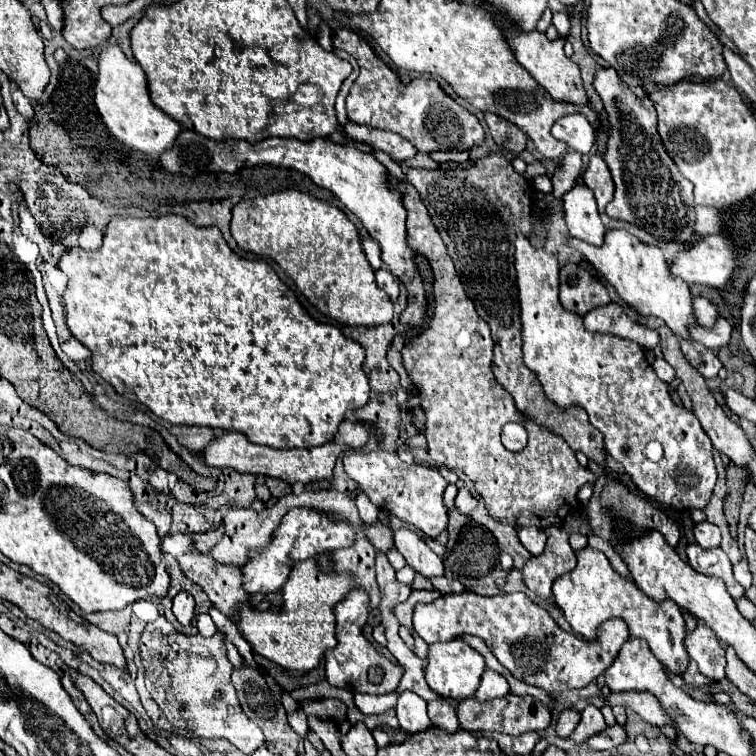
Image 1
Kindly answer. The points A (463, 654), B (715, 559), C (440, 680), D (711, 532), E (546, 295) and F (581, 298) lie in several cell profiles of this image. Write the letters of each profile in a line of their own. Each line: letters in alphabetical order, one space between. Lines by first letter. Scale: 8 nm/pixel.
A C
B
D
E
F

